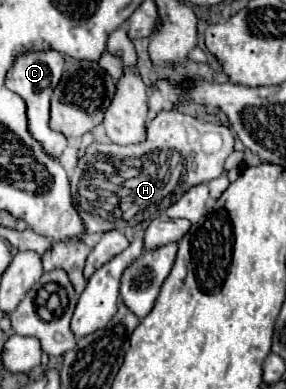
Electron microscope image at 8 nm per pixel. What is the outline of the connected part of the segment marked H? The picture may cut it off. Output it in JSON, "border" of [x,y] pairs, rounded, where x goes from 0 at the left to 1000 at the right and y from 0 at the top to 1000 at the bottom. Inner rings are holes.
{"border":[[[622,283],[559,288],[538,308],[510,319],[510,360],[483,370],[392,370],[392,365],[322,365],[294,401],[273,411],[252,452],[245,452],[245,483],[252,483],[252,519],[287,555],[301,591],[322,602],[350,602],[364,591],[392,586],[441,586],[490,576],[497,566],[524,566],[559,550],[559,540],[587,535],[657,478],[685,478],[699,468],[734,468],[762,458],[783,442],[783,411],[818,386],[818,334],[790,319],[748,319],[713,314],[678,298],[657,298]]]}

